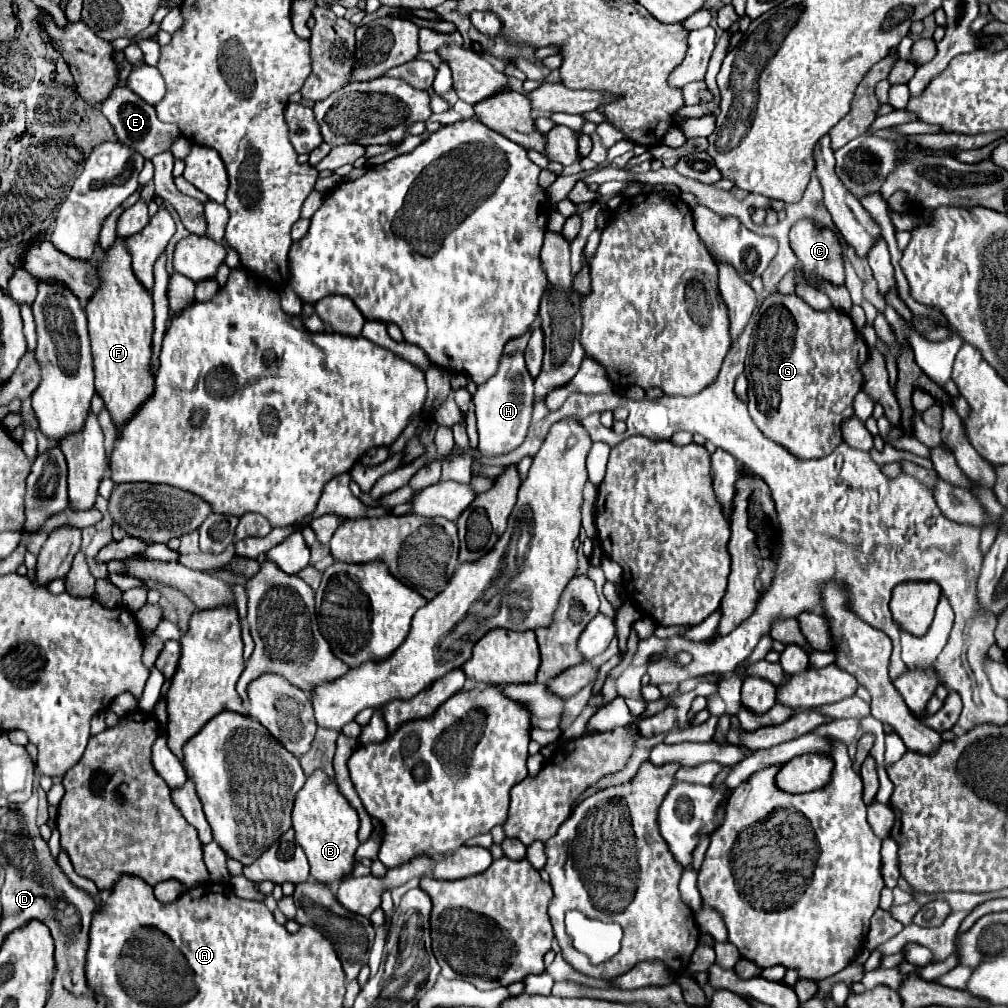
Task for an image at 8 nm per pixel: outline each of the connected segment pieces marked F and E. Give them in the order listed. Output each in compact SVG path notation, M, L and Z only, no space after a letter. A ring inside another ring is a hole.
M117 238L109 252L103 252L99 246L95 250L97 270L101 276L101 288L89 300L85 312L89 322L91 352L95 360L95 392L103 398L105 408L109 410L117 432L129 414L137 410L153 396L155 390L155 368L153 368L153 300L151 294L137 282L125 240Z
M115 88L111 98L107 98L103 102L101 112L111 122L111 126L115 128L115 134L117 134L119 142L125 142L127 146L133 146L133 150L137 150L145 160L151 160L155 154L167 152L171 148L173 140L181 136L177 126L161 122L157 118L155 108L149 106L145 100L137 98L137 94L133 94L129 88Z

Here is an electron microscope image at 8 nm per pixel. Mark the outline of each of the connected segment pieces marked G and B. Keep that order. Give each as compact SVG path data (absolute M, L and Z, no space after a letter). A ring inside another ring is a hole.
M775 292L769 296L761 310L759 322L753 332L753 342L749 346L749 414L765 434L765 438L785 446L795 458L811 460L831 454L841 442L841 424L853 416L853 398L861 390L863 374L861 366L869 358L869 348L863 336L855 330L851 318L839 310L817 312L805 304L799 296L783 296Z
M321 770L313 772L297 794L293 808L293 828L295 840L301 844L311 866L311 876L317 882L329 886L333 882L341 882L353 872L355 850L359 848L359 816L355 808L347 802L347 798L339 792L337 784L321 774Z

